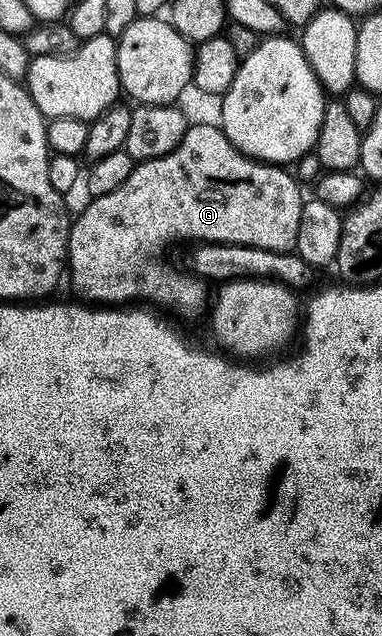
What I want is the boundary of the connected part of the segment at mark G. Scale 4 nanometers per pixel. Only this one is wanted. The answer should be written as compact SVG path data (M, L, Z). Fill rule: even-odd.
M192 125L172 153L138 162L133 175L129 175L117 191L90 198L79 217L77 213L71 222L65 262L69 281L71 277L71 289L79 296L76 298L80 302L94 303L99 307L150 303L160 310L172 309L183 317L195 317L202 309L204 312L208 308L208 282L178 268L162 265L159 256L163 248L173 244L175 237L192 237L190 240L195 243L237 243L278 253L294 250L305 200L301 190L299 181L286 168L255 161L237 151L220 126Z

